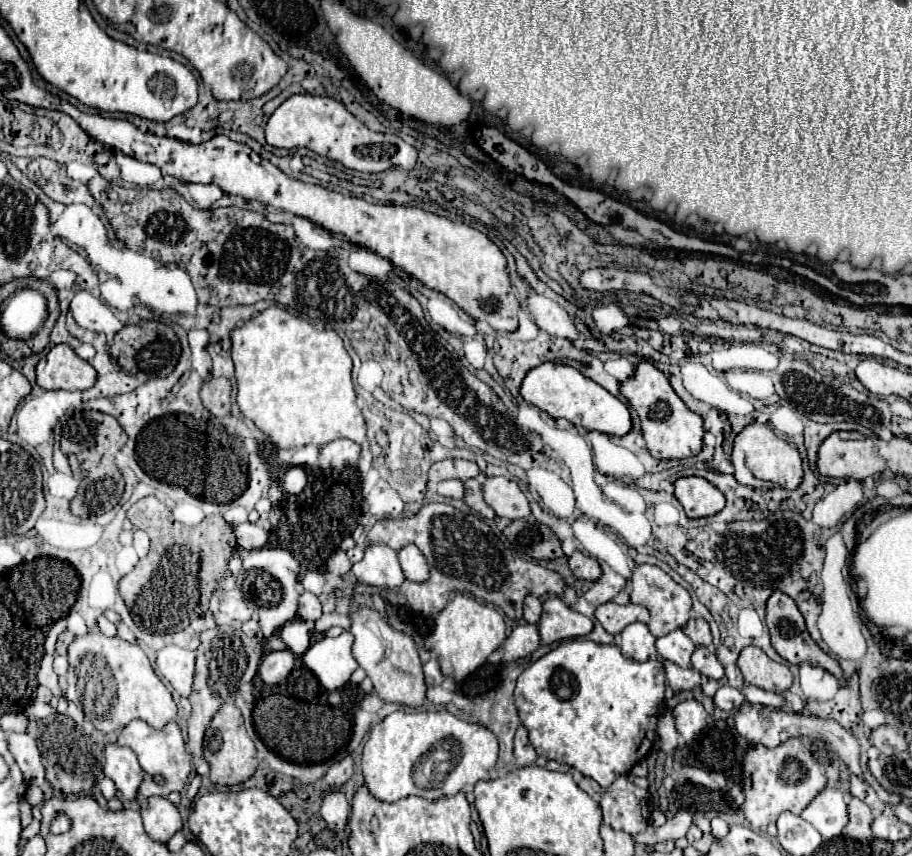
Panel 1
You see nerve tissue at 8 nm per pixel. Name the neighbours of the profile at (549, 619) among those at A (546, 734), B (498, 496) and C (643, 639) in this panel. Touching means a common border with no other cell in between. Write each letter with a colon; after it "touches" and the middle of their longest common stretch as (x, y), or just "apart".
A: touches (570, 639)
B: apart
C: apart

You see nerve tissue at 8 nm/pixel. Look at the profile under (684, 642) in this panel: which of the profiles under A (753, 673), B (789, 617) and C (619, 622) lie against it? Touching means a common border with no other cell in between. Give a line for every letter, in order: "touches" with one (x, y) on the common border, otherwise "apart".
A: apart
B: apart
C: apart

